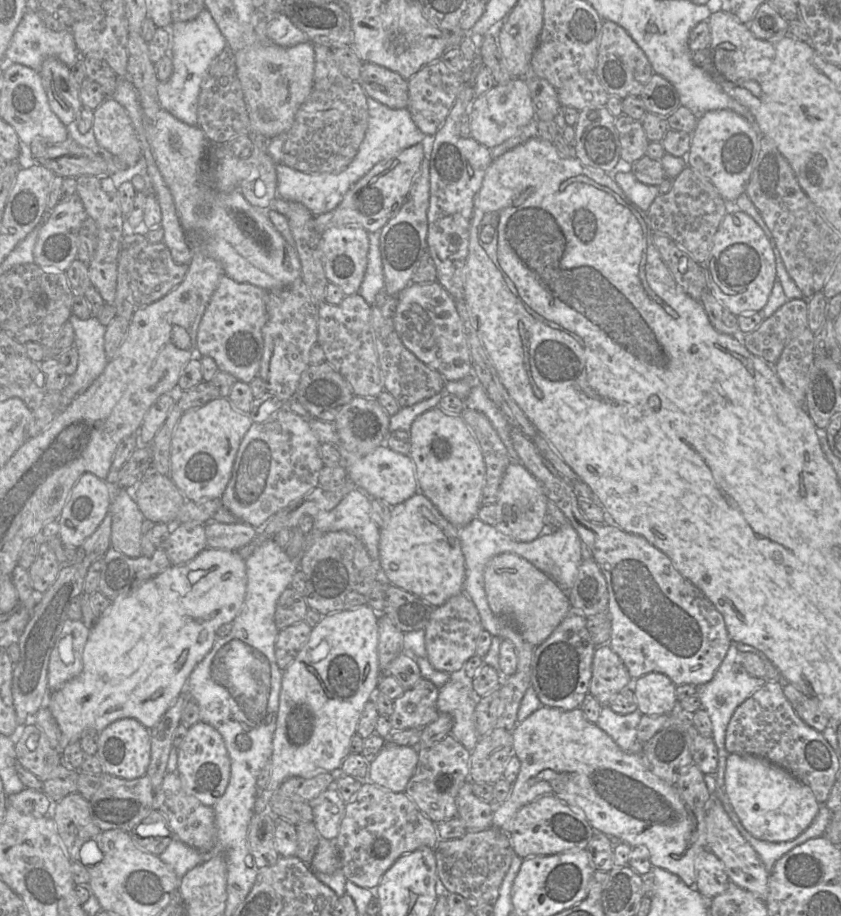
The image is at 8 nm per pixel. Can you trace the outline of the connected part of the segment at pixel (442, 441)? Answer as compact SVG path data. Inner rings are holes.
M439 407L418 416L410 428L410 457L415 464L419 491L437 508L440 514L456 528L468 525L481 508L486 466L479 444L461 414L449 414Z

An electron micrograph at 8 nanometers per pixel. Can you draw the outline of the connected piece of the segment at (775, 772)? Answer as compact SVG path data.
M754 755L727 756L724 790L743 827L755 838L769 842L795 839L810 826L821 805L811 788L789 771Z

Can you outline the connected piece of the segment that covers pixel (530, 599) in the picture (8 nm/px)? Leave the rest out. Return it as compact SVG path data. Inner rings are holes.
M503 553L492 557L484 571L484 587L489 606L502 620L511 620L525 641L539 646L571 610L568 593L525 558Z

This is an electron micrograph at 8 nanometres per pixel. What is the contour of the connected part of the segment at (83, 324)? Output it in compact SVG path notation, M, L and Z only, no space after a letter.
M71 314L69 321L73 326L74 346L79 355L77 370L69 376L69 384L75 387L75 393L80 394L90 387L108 364L104 347L106 326L93 316L80 319Z

